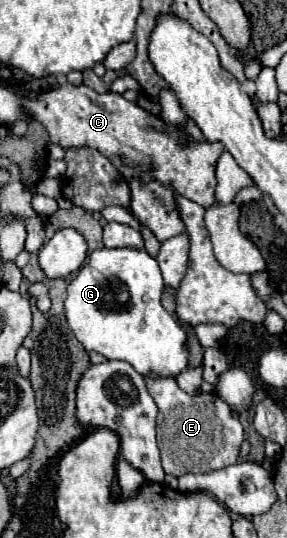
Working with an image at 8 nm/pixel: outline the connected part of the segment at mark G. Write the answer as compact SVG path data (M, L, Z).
M101 248L89 254L89 260L79 268L77 276L67 286L67 324L87 352L95 350L109 360L125 360L143 376L177 376L187 368L187 334L183 332L181 324L163 308L163 292L165 282L157 258L151 256L145 248Z

